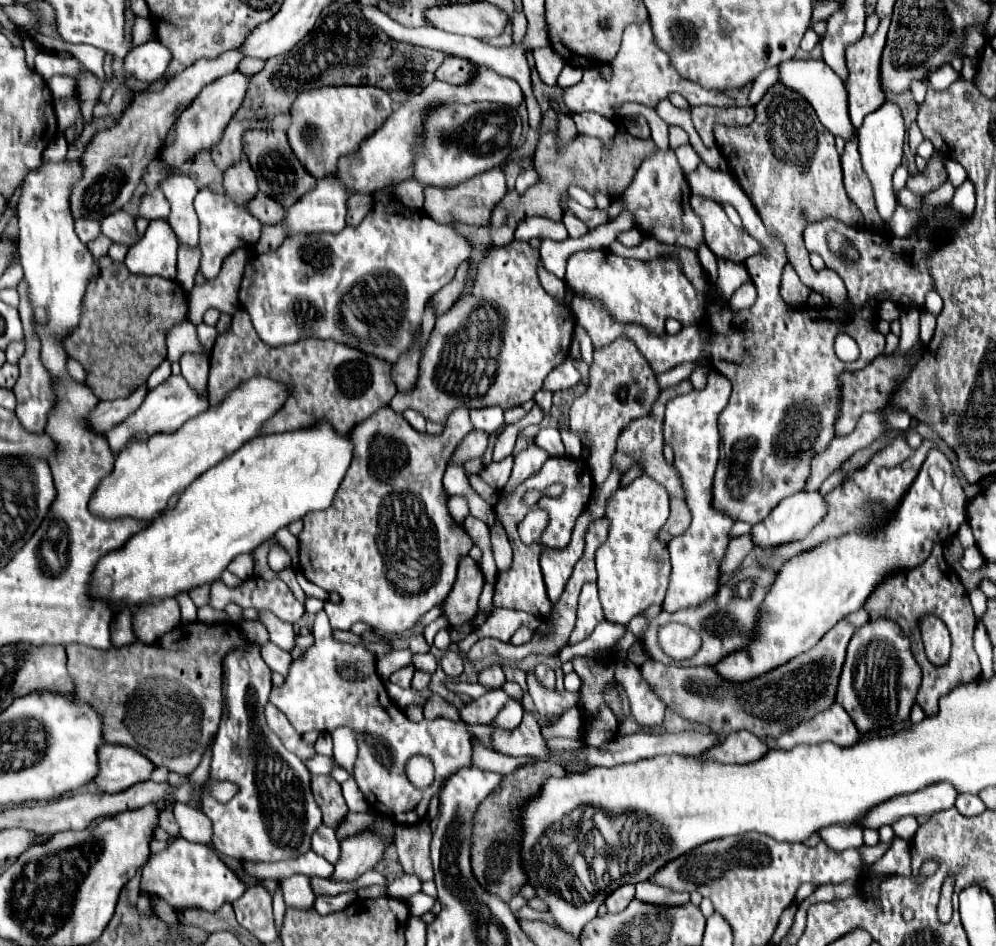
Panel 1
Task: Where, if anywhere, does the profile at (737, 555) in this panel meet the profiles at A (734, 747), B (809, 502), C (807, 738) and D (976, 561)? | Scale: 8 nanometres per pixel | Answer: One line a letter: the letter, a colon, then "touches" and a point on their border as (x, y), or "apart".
A: apart
B: touches (751, 539)
C: apart
D: apart

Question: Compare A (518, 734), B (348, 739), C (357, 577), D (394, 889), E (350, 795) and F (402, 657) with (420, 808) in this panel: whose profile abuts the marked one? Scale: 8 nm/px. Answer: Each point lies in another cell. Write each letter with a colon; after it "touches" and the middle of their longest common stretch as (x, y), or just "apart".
A: touches (491, 738)
B: touches (356, 744)
C: touches (327, 618)
D: apart
E: touches (361, 792)
F: touches (377, 673)

